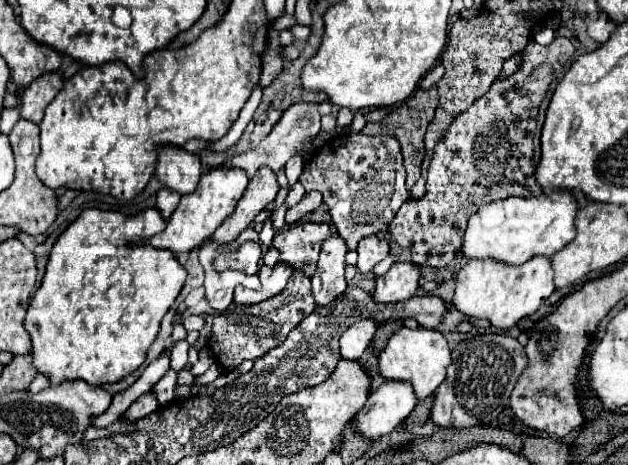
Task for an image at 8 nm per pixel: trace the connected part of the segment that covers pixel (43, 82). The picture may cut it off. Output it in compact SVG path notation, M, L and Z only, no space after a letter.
M58 71L46 73L44 77L38 77L36 81L32 81L32 85L26 87L22 97L22 117L34 123L40 123L44 117L44 109L60 93L62 85L64 85L64 79Z

